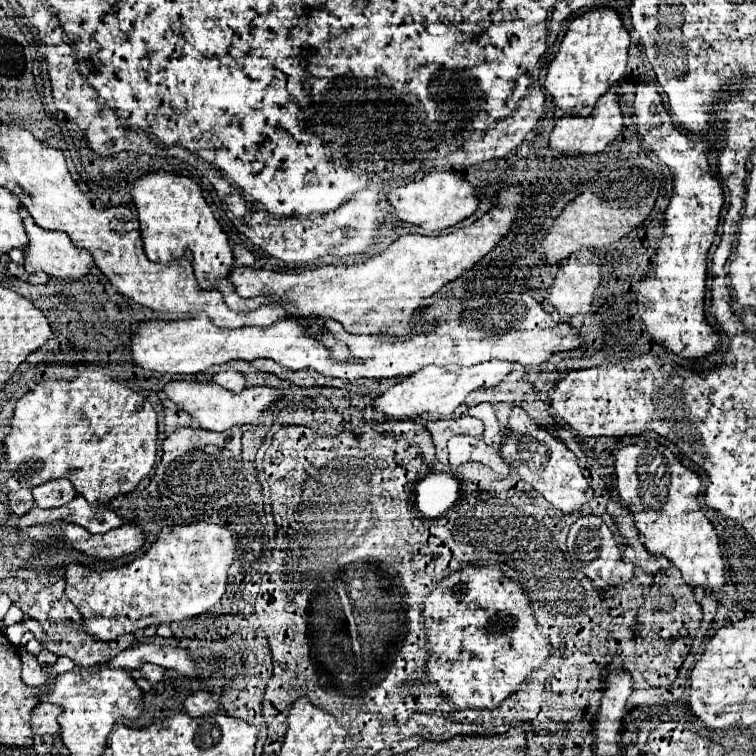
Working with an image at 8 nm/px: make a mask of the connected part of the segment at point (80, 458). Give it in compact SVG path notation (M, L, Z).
M86 367L74 381L48 379L18 399L10 433L4 437L2 445L8 471L20 483L28 481L36 487L52 479L68 479L76 493L90 505L108 505L114 497L134 491L136 485L150 473L158 449L158 417L146 397L106 377L104 373L98 373L96 369Z

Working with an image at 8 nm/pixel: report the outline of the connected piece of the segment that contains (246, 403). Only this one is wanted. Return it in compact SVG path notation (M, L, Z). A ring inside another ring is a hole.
M170 381L164 387L164 393L178 405L178 409L184 409L194 417L202 429L208 431L226 431L234 425L248 425L254 423L266 409L272 407L280 399L276 389L270 387L246 387L242 393L232 395L224 387L218 387L214 383L188 383L188 381Z

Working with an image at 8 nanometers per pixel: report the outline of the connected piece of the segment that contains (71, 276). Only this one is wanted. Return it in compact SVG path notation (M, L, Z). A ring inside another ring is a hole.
M22 207L20 209L22 217L24 217L24 227L26 227L26 233L30 237L30 245L28 249L24 251L24 257L26 257L26 263L24 263L24 269L28 273L38 273L38 271L44 271L46 275L50 277L58 277L58 279L68 279L68 281L80 281L82 277L86 277L90 273L90 269L94 267L94 261L92 261L92 255L88 251L80 251L76 249L70 241L68 241L68 235L66 233L54 233L54 231L46 231L42 227L38 227L30 213Z

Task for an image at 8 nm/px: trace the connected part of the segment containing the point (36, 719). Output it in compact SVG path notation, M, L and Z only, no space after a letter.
M38 703L32 711L32 719L30 719L30 725L32 725L32 731L34 735L56 735L60 725L58 725L58 715L62 713L62 707L60 705L54 705L54 703Z

